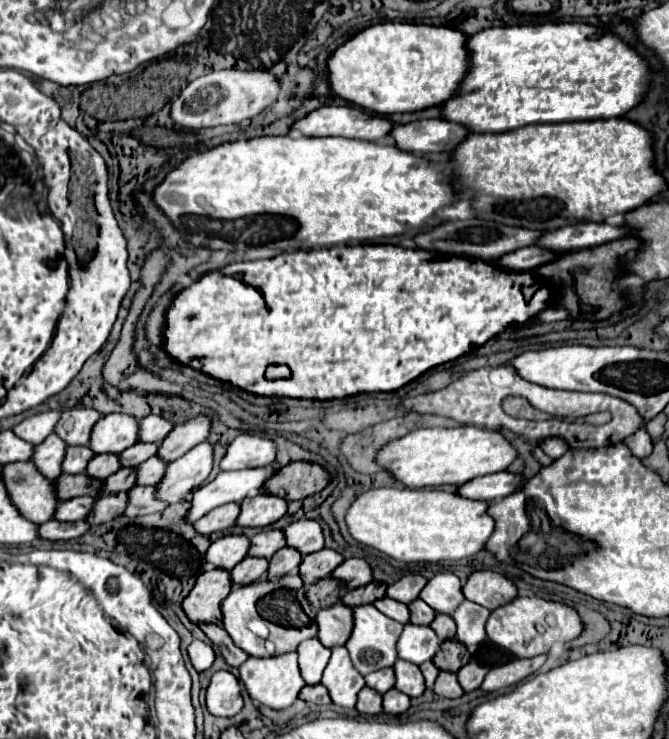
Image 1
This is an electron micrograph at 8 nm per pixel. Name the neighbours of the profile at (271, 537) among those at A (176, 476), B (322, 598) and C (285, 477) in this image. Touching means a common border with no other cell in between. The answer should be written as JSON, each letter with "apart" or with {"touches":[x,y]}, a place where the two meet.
{"A":"apart","B":"apart","C":"apart"}

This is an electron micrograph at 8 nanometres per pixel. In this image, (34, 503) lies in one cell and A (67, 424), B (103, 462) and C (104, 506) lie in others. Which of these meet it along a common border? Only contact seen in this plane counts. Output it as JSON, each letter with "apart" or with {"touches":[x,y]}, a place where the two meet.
{"A":"apart","B":"apart","C":"apart"}

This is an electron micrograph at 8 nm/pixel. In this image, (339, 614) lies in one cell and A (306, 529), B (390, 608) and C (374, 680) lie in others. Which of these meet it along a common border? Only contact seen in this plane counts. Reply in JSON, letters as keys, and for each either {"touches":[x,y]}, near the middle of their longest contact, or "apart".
{"A":"apart","B":"apart","C":"apart"}

